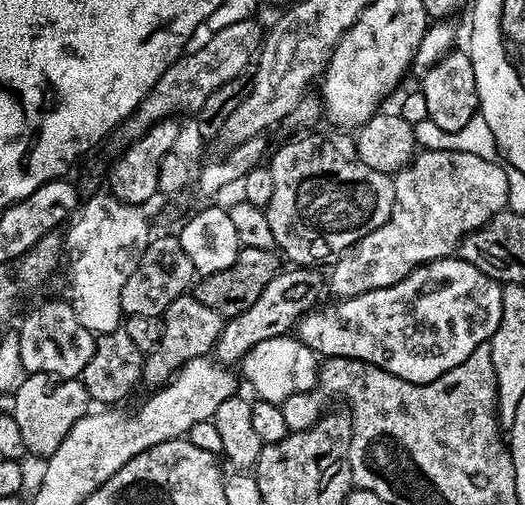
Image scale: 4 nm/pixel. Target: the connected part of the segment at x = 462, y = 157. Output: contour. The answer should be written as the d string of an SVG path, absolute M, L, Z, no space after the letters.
M419 150L410 164L393 176L394 214L384 225L367 230L365 237L333 264L334 272L328 275L328 291L338 295L334 297L339 300L351 299L372 289L396 285L410 272L433 259L453 256L471 231L481 229L493 215L507 210L506 173L507 168L501 162L484 161L484 157L476 157L476 153Z

